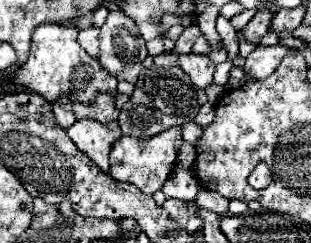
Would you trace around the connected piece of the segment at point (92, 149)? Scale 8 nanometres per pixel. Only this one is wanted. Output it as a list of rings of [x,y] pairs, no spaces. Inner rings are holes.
[[[80,119],[72,127],[68,127],[66,133],[76,143],[76,147],[100,167],[100,171],[108,173],[110,147],[122,135],[116,121],[100,123],[92,119]]]

